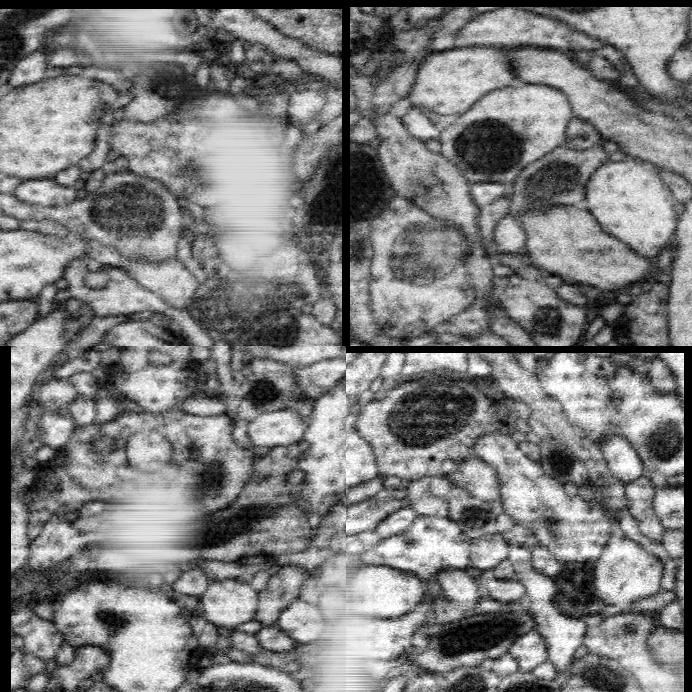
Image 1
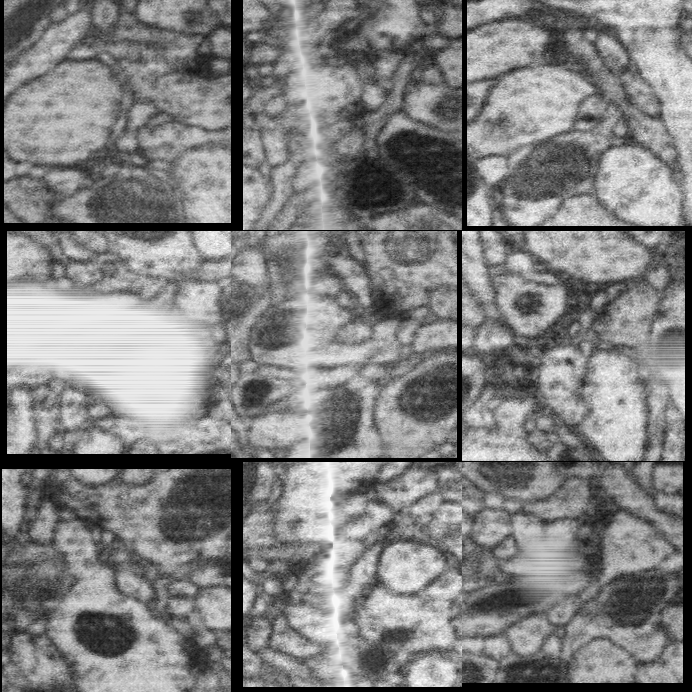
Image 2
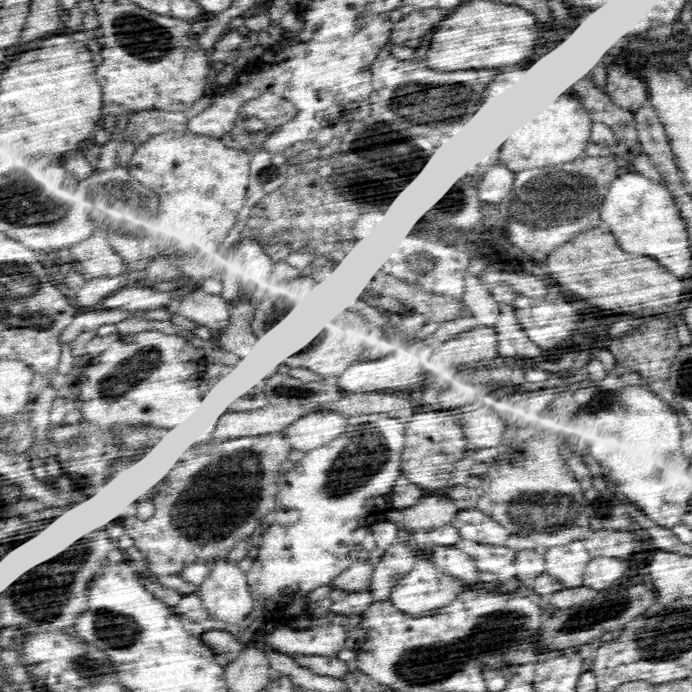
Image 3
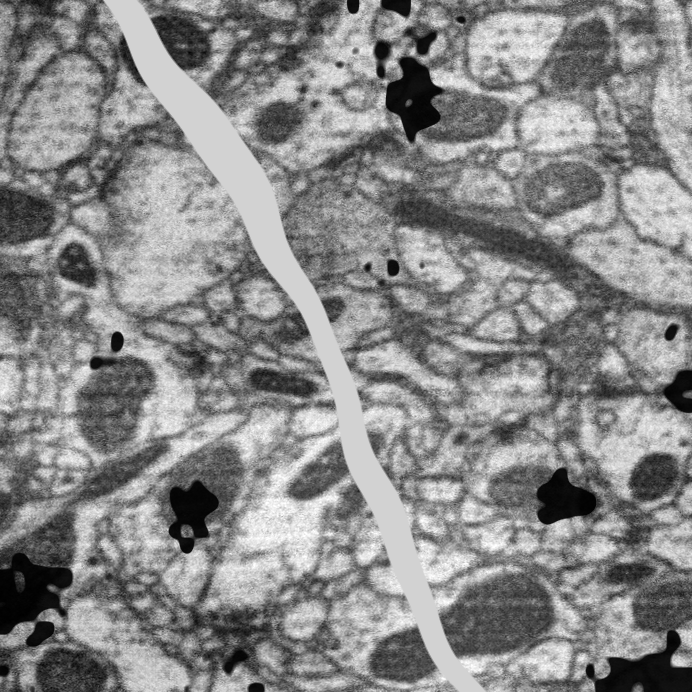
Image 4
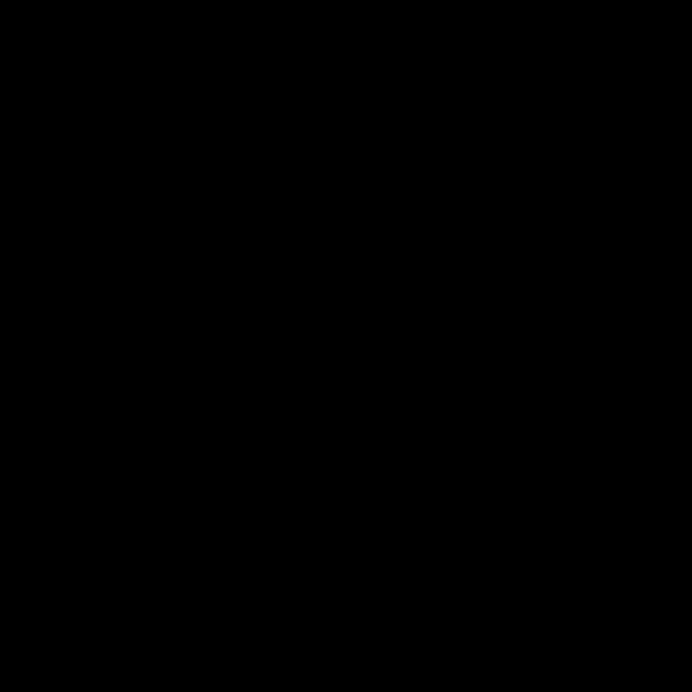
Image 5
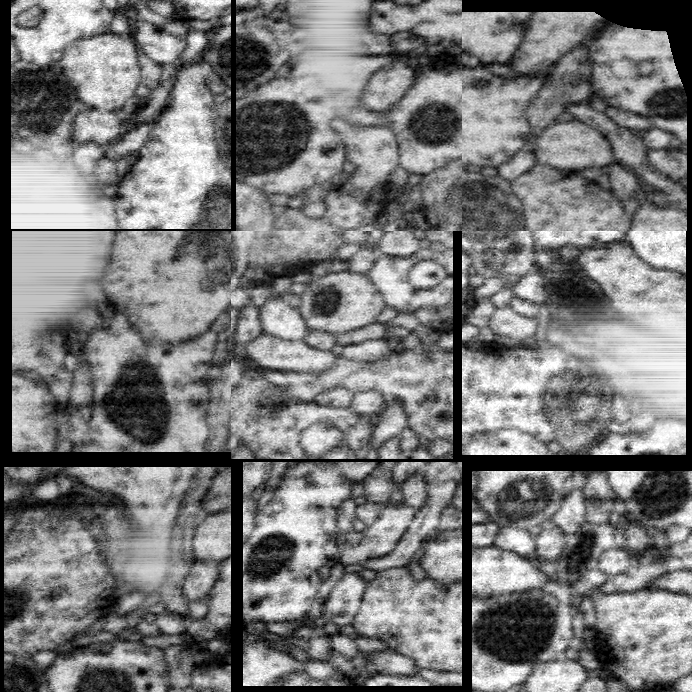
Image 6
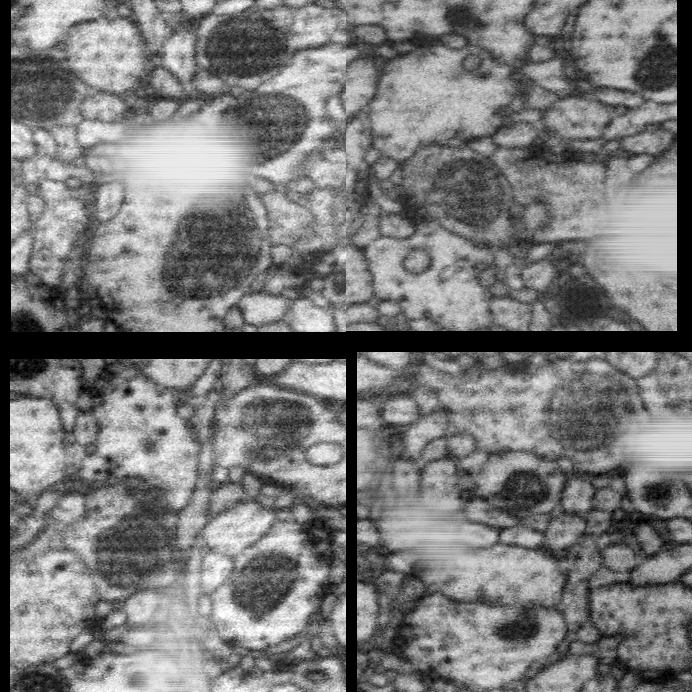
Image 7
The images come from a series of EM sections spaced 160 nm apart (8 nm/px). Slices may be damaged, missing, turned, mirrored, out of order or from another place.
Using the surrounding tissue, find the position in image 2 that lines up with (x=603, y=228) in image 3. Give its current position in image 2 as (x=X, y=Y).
(x=601, y=204)

